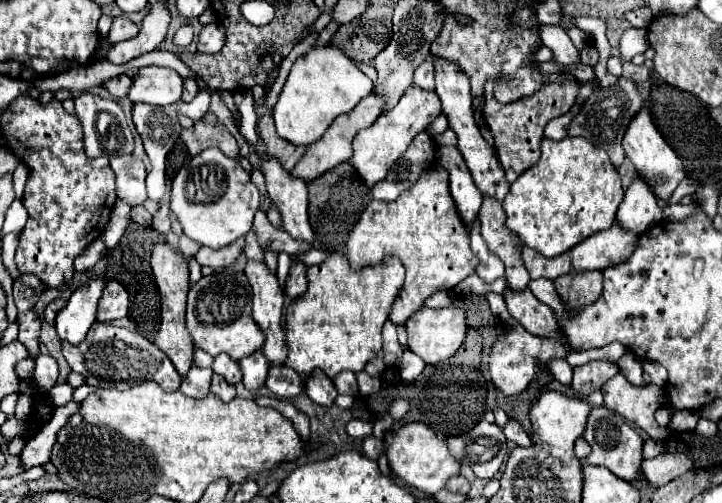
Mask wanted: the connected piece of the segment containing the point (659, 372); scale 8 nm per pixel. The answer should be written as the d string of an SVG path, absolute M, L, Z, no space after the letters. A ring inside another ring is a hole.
M645 361L645 363L643 363L643 371L649 373L653 385L659 385L659 387L665 387L665 385L667 385L667 369L665 369L663 365L653 363L653 361L651 361L651 363Z

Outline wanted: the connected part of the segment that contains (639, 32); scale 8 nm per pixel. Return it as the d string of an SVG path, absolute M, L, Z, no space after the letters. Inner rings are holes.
M629 27L621 37L621 55L623 61L631 61L637 53L645 53L649 49L647 43L647 29Z

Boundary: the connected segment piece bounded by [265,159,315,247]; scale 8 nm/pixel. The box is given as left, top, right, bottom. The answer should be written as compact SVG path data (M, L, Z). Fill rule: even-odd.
M265 161L265 181L271 201L281 213L281 229L287 231L293 239L305 241L315 247L315 235L307 217L307 185L301 179L293 179L279 161Z

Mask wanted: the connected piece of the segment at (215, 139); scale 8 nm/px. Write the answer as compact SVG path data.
M207 113L191 129L181 129L181 141L187 145L193 157L205 151L207 147L217 147L231 159L239 155L239 145L235 137L217 121L213 113Z

